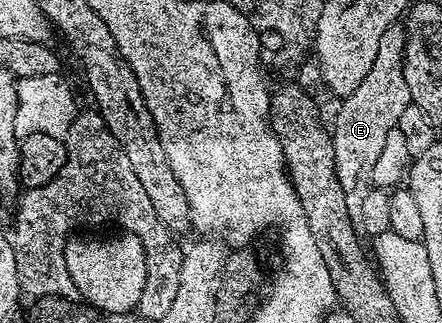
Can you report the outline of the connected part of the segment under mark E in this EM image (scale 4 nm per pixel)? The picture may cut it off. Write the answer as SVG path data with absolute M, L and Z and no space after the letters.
M393 25L386 29L386 33L382 33L382 41L378 41L378 57L374 57L370 73L366 73L362 83L352 93L343 96L341 103L344 104L336 111L336 124L330 127L334 169L352 217L359 216L362 197L366 197L370 189L374 161L378 161L389 135L396 131L396 122L398 117L402 117L402 109L410 105L403 65L405 42L406 31L403 26Z

